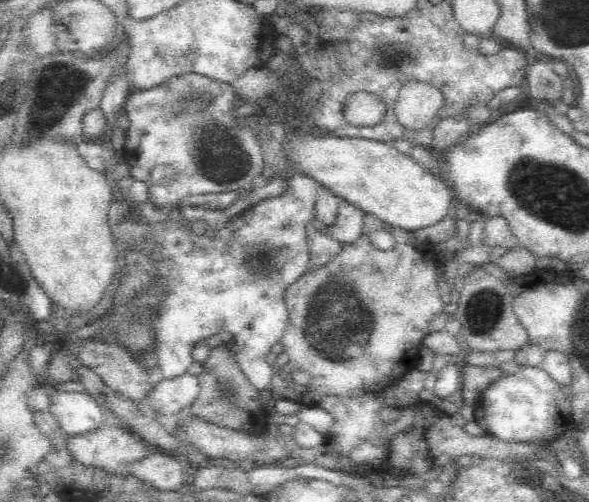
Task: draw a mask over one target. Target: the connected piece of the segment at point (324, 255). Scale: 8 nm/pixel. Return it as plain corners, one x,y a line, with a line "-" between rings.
314,221
306,227
306,231
308,231
308,247
310,247
308,269
324,267
344,249
344,245
340,241
330,237
326,231
320,231
318,223
314,223

